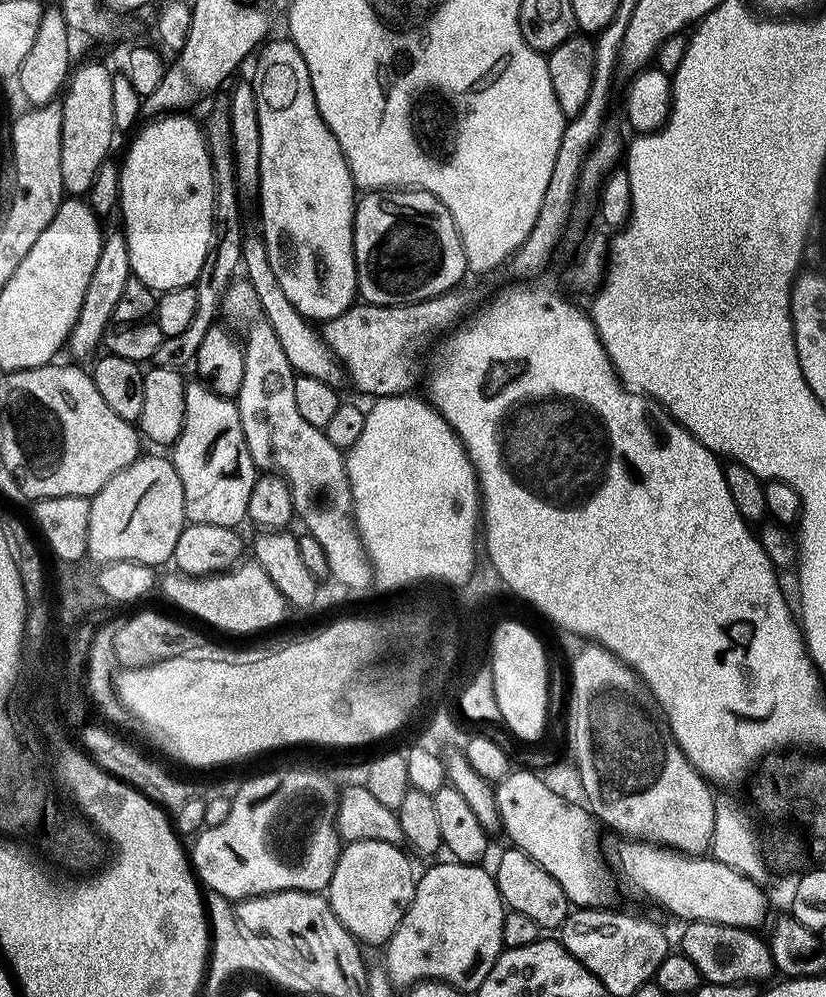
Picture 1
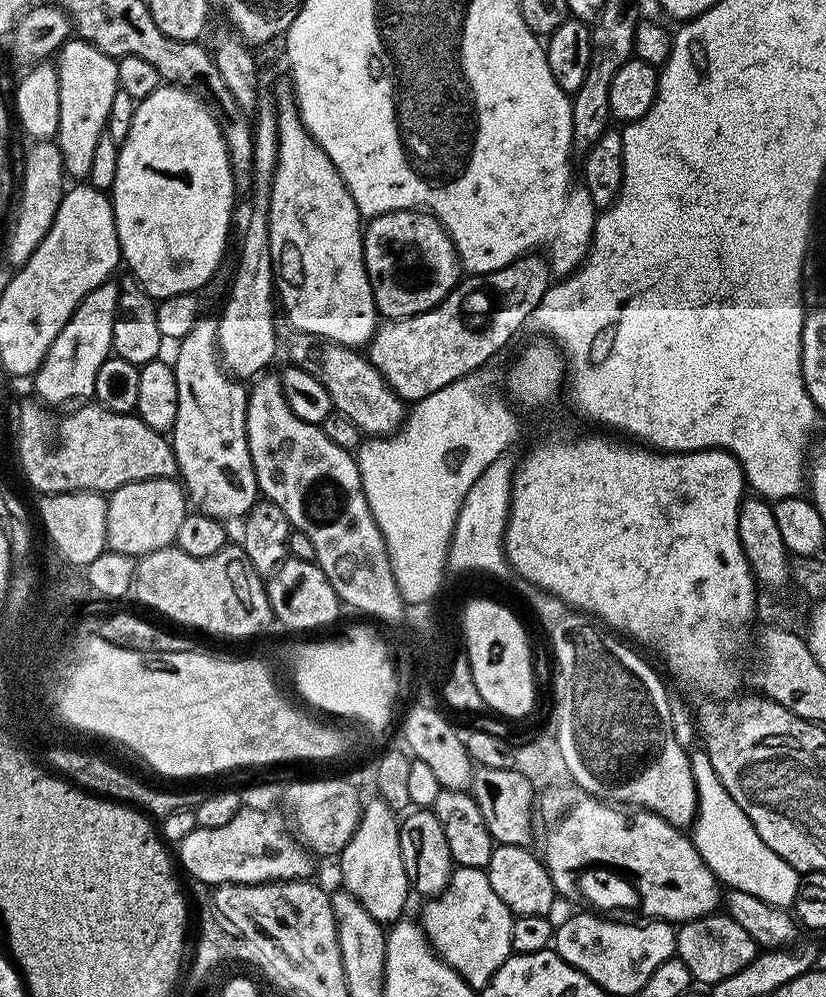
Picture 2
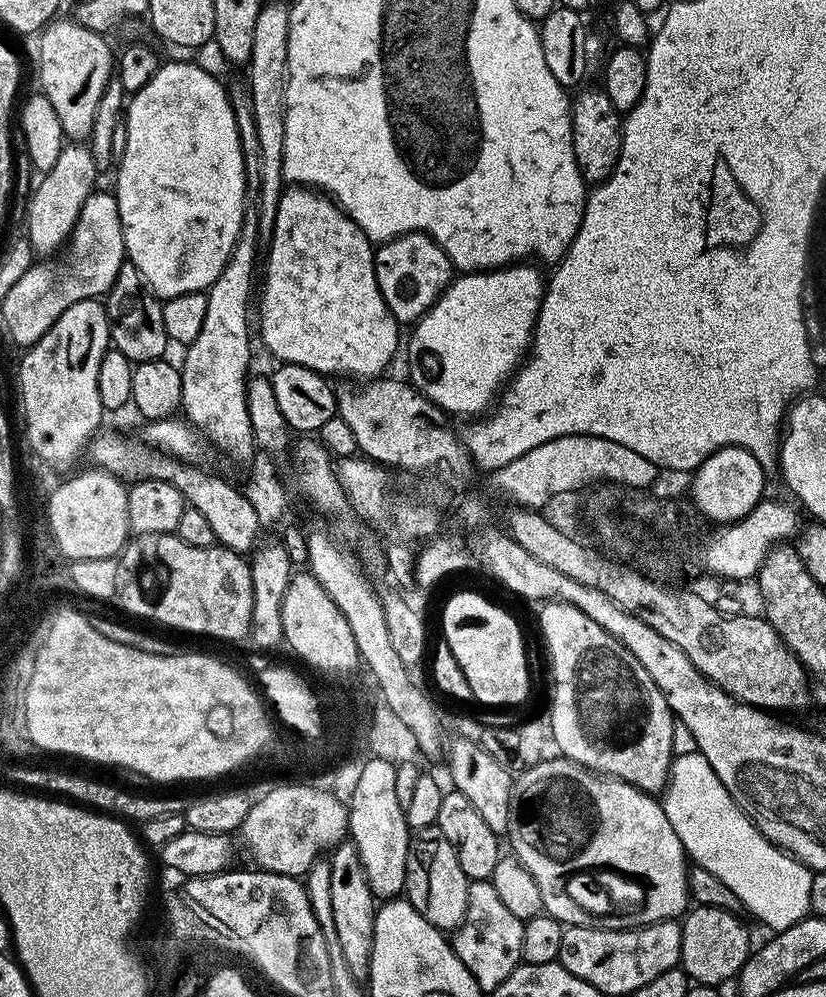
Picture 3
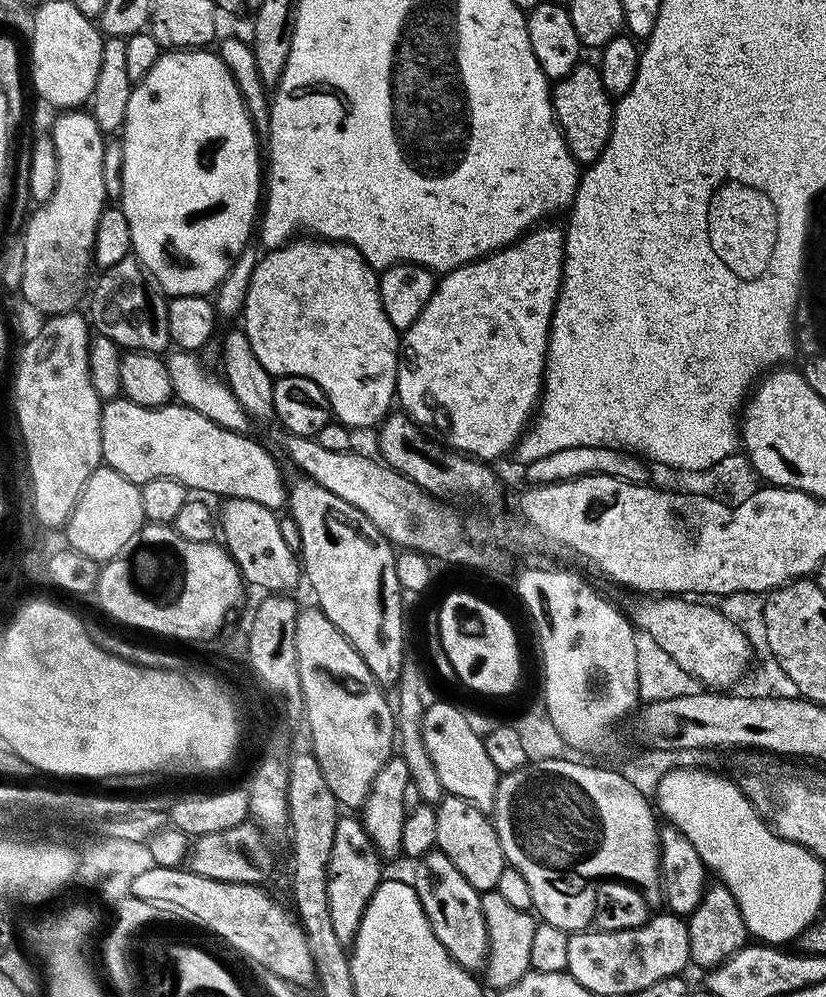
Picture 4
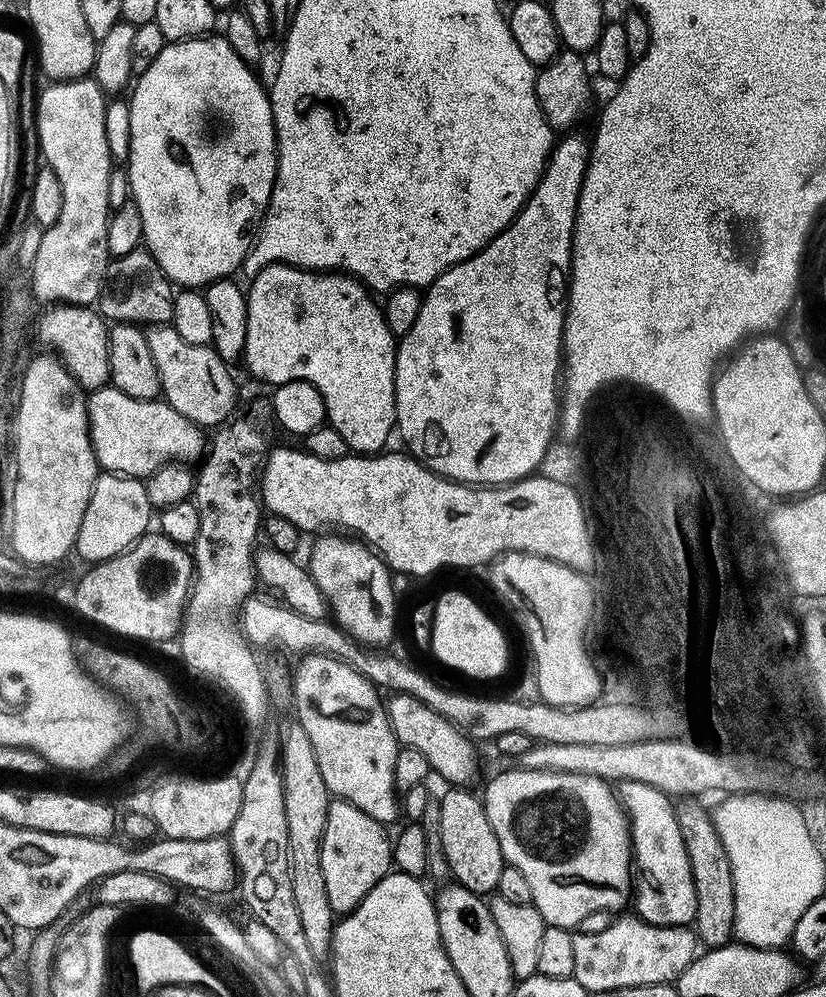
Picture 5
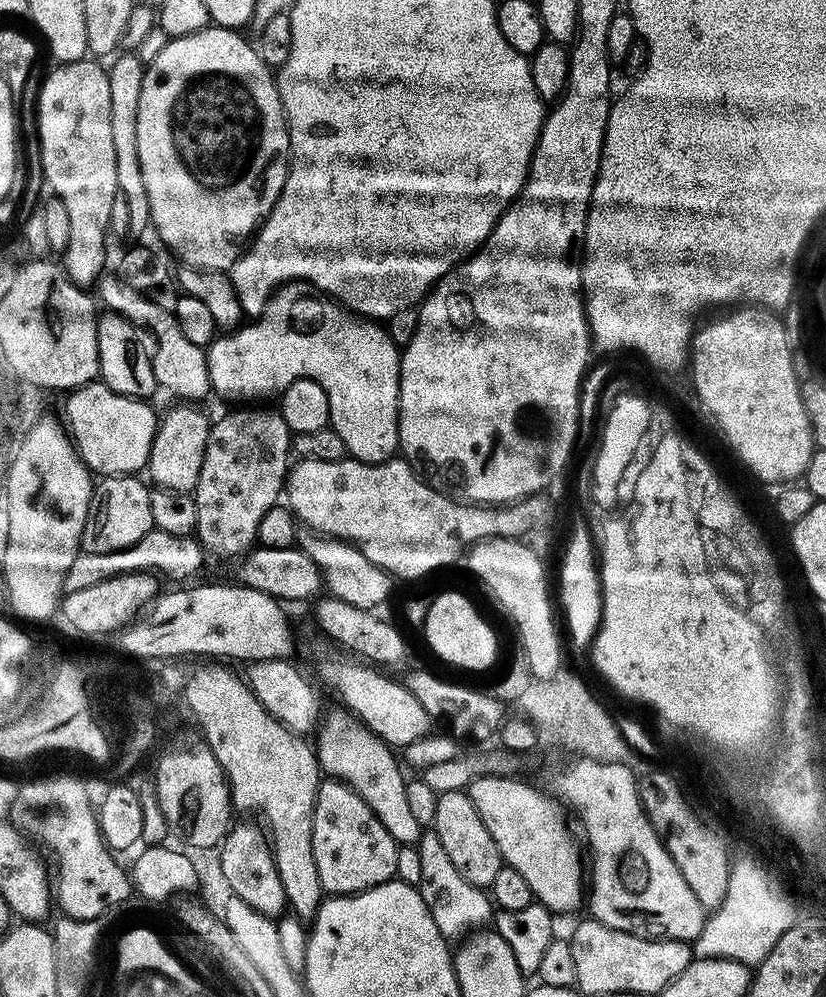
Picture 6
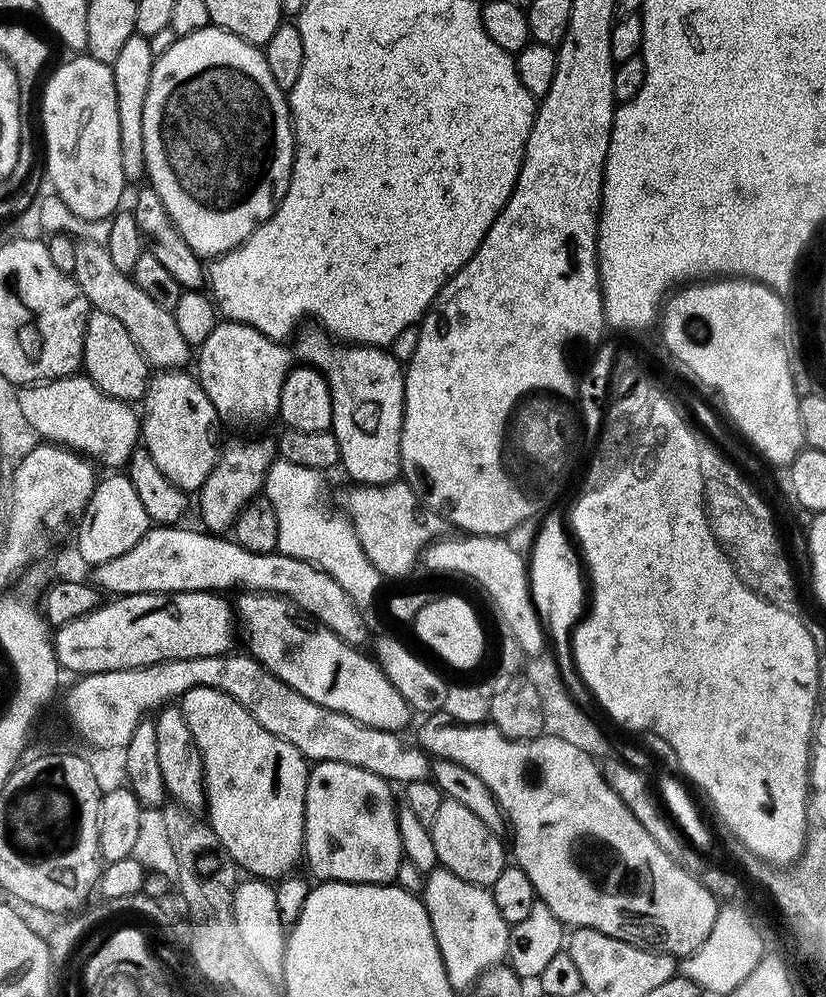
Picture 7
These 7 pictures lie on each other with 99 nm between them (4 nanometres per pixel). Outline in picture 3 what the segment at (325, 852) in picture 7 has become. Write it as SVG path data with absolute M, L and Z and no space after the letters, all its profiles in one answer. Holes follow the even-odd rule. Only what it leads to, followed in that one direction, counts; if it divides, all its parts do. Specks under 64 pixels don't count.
M341 842L331 849L330 852L330 899L334 902L334 930L338 934L338 946L342 948L342 958L346 960L346 966L350 968L350 974L358 981L363 981L368 975L370 966L370 954L372 953L372 943L374 942L374 922L376 921L376 910L378 907L377 897L372 895L368 879L364 876L364 867L360 864L360 855L356 852L356 845L351 842Z

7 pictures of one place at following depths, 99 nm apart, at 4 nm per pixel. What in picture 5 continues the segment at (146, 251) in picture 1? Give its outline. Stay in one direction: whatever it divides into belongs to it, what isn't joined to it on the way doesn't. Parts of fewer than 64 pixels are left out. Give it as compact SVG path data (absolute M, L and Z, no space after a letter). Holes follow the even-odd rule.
M209 34L194 40L177 40L165 43L164 49L151 62L150 68L137 75L132 96L128 100L130 110L130 138L126 142L128 148L128 191L131 203L138 206L138 214L142 214L142 244L148 253L158 262L165 276L173 285L183 286L188 290L200 290L212 284L215 280L222 280L233 275L235 268L243 265L248 256L248 250L254 240L247 236L248 227L259 225L268 209L272 187L276 181L276 123L272 117L272 101L267 87L260 85L255 76L253 65L246 63L238 54L234 54L234 46L225 40L223 35Z

